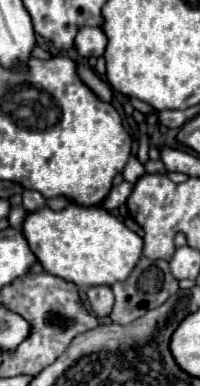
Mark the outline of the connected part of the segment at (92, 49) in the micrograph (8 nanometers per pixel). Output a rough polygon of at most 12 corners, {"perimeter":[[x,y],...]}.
{"perimeter":[[81,28],[75,38],[81,56],[103,56],[107,36],[101,28]]}

